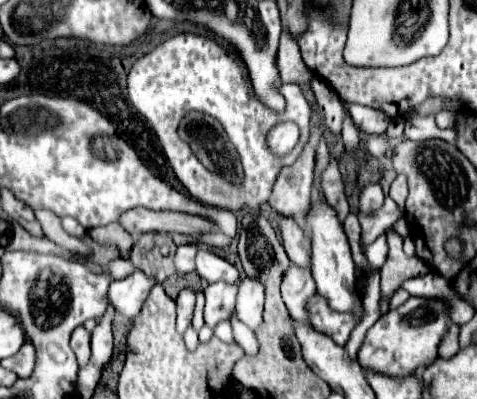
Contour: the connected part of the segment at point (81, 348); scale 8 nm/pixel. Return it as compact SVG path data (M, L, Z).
M83 326L75 328L75 332L71 334L71 348L73 348L73 352L77 354L79 366L83 366L83 364L89 360L89 356L91 356L89 340L91 340L91 334L89 334Z

